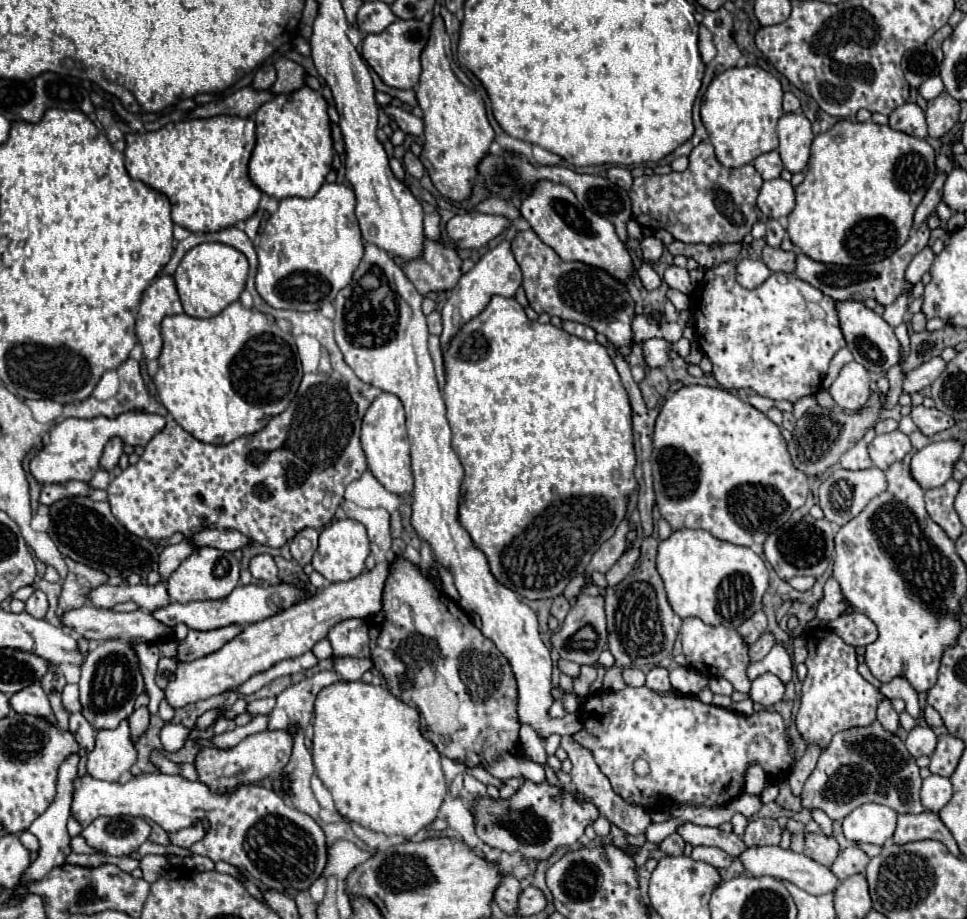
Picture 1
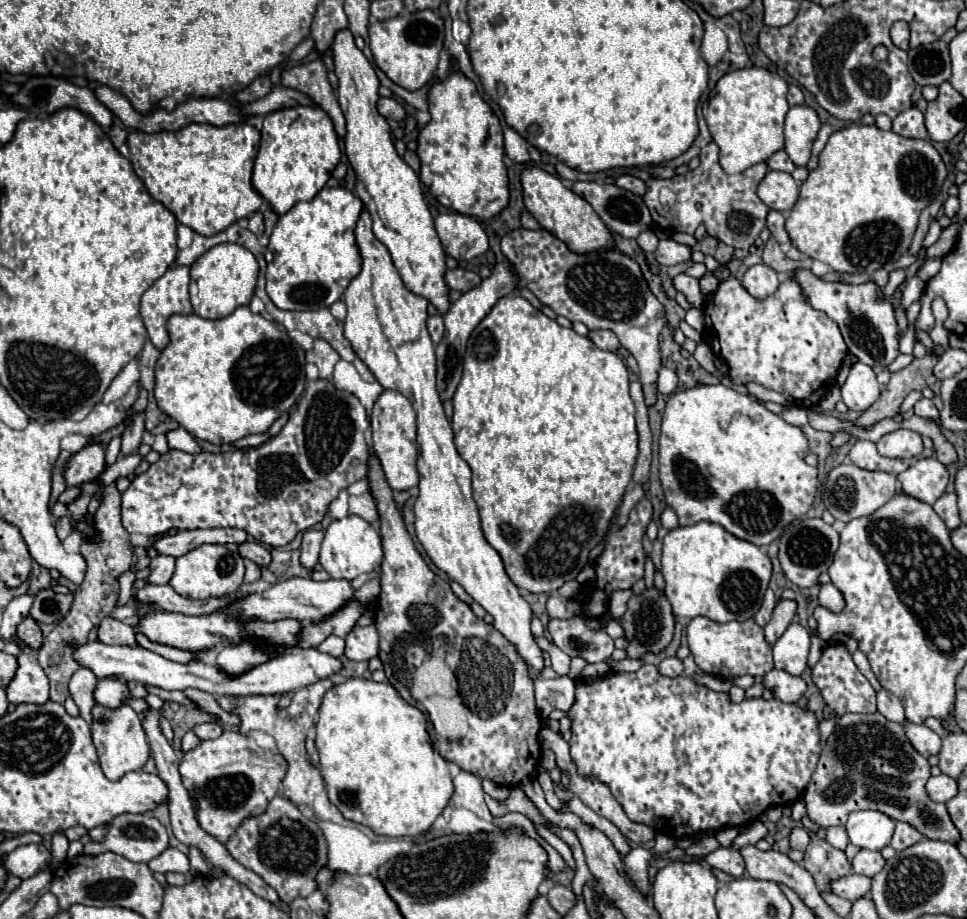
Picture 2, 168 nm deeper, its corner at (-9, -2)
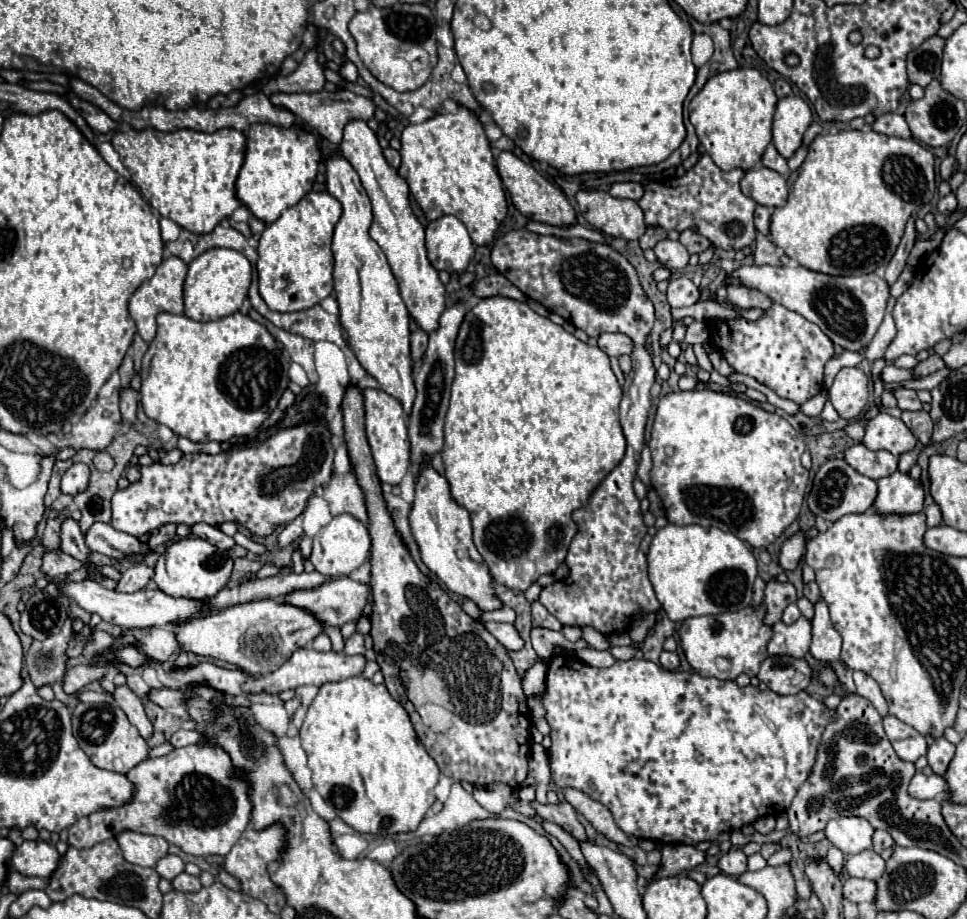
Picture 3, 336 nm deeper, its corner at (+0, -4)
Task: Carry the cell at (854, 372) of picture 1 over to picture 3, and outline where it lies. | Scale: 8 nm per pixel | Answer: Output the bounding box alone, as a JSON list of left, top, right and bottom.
[828,367,868,421]

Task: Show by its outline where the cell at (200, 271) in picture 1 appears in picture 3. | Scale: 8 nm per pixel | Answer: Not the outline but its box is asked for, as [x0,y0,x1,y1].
[184,249,252,321]

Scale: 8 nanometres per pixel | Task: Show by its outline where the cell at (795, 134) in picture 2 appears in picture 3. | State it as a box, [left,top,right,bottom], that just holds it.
[772,95,812,159]

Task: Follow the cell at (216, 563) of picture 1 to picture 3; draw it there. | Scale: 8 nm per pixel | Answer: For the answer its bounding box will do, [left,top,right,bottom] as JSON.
[152,537,232,599]

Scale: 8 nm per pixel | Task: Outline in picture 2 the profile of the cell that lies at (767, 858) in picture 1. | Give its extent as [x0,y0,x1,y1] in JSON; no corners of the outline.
[831,873,871,901]

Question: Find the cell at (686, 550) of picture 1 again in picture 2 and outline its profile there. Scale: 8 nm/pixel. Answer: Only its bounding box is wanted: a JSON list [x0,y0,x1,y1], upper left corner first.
[661,521,773,623]

